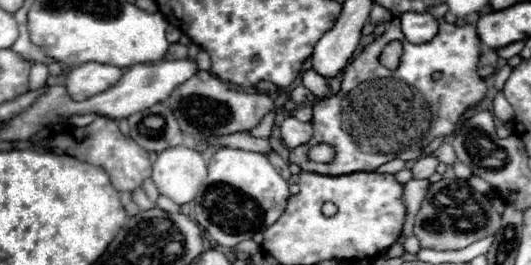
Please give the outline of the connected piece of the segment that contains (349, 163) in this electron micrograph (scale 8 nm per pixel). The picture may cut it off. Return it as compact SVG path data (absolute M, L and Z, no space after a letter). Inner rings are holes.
M399 18L387 24L383 36L373 44L365 46L361 54L351 60L345 68L341 90L327 98L321 98L313 106L313 136L307 144L301 144L289 152L289 162L299 164L307 172L341 176L351 172L375 172L381 164L395 158L417 160L421 148L427 146L437 136L453 134L459 116L485 98L487 86L477 74L477 60L481 54L481 40L475 26L455 26L439 22L439 32L431 42L411 44L401 32ZM391 40L403 44L403 56L397 70L381 66L379 52ZM439 72L441 78L435 80L433 74ZM367 74L367 110L359 106L359 86L365 82ZM345 106L353 106L345 108ZM361 140L361 146L355 142ZM319 142L327 142L337 150L337 156L329 164L309 162L307 150Z

